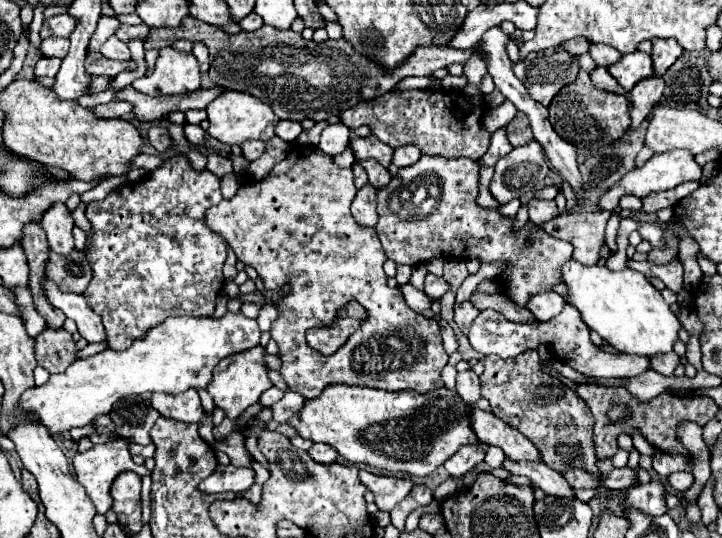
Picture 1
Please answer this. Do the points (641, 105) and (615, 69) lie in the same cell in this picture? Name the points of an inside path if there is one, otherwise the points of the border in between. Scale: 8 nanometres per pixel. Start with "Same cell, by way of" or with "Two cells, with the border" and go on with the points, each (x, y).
Two cells, with the border (630, 92), (634, 89), (634, 86), (638, 82), (640, 82), (640, 80), (645, 80), (646, 78), (654, 77), (655, 75)

